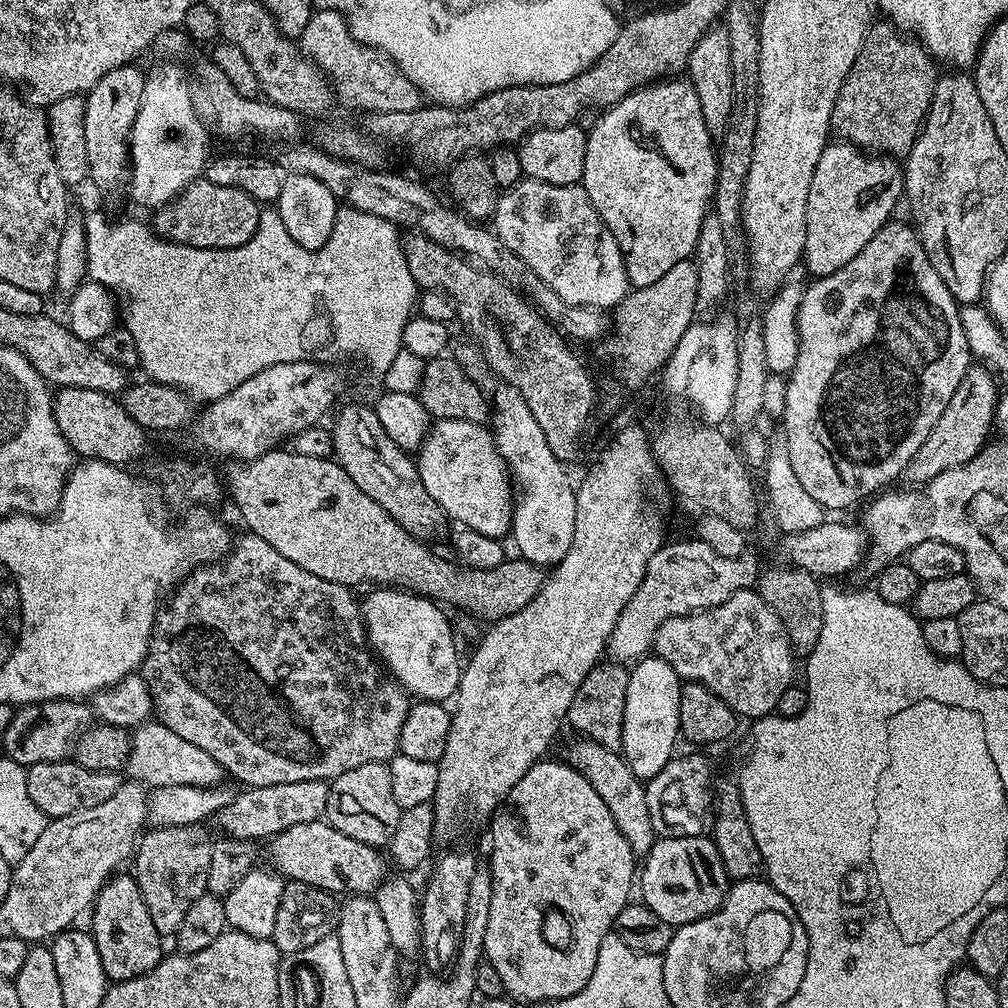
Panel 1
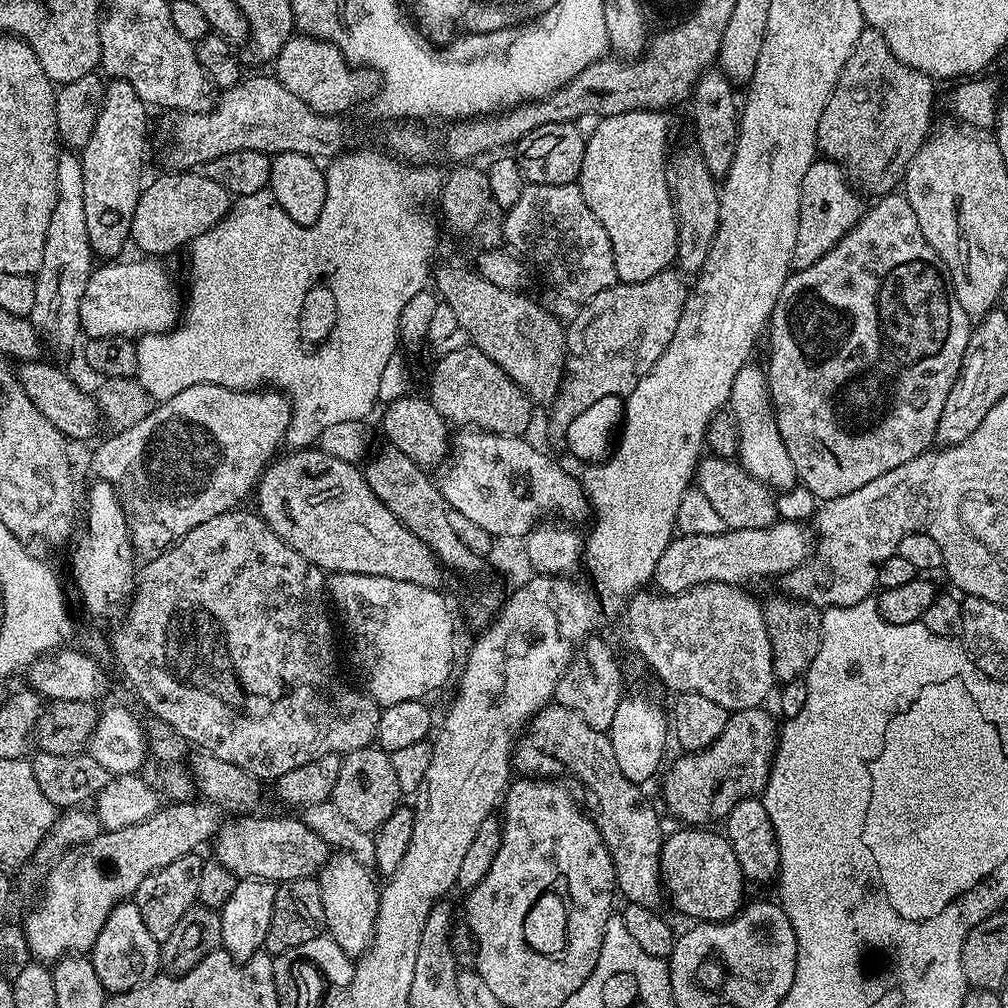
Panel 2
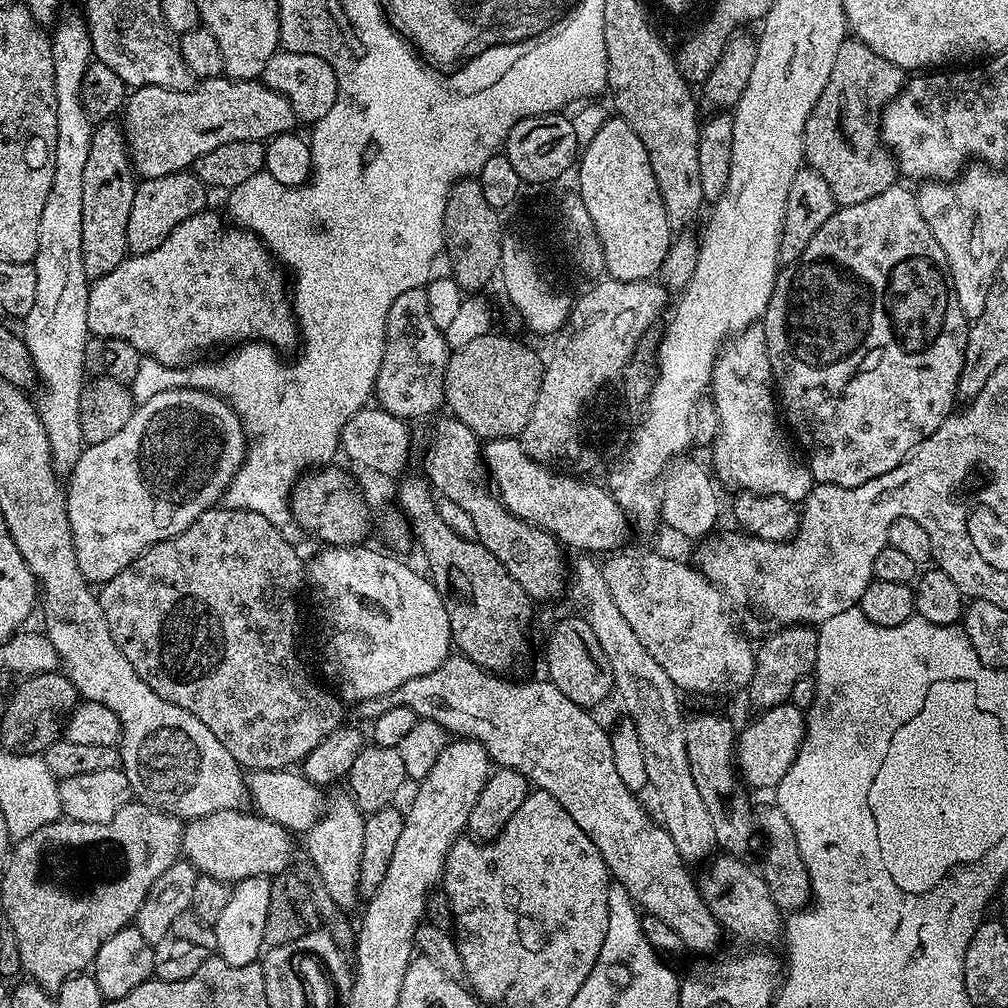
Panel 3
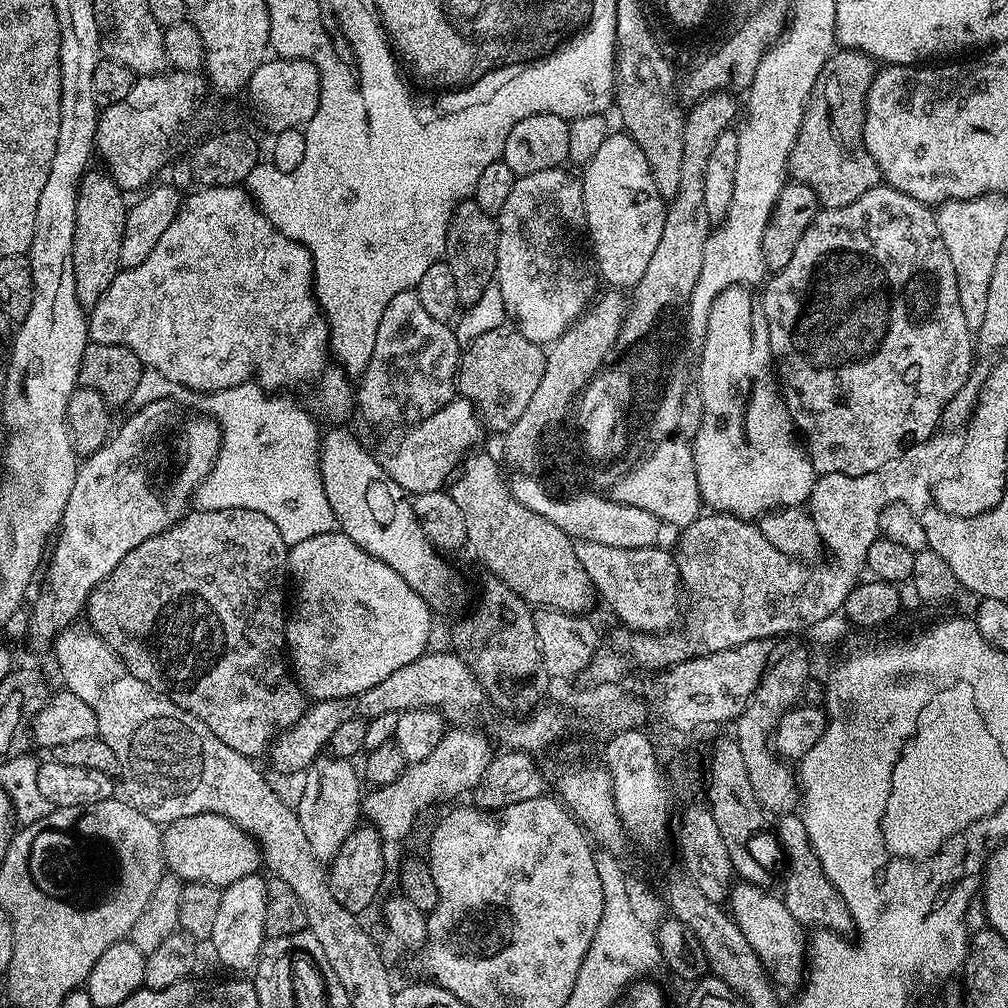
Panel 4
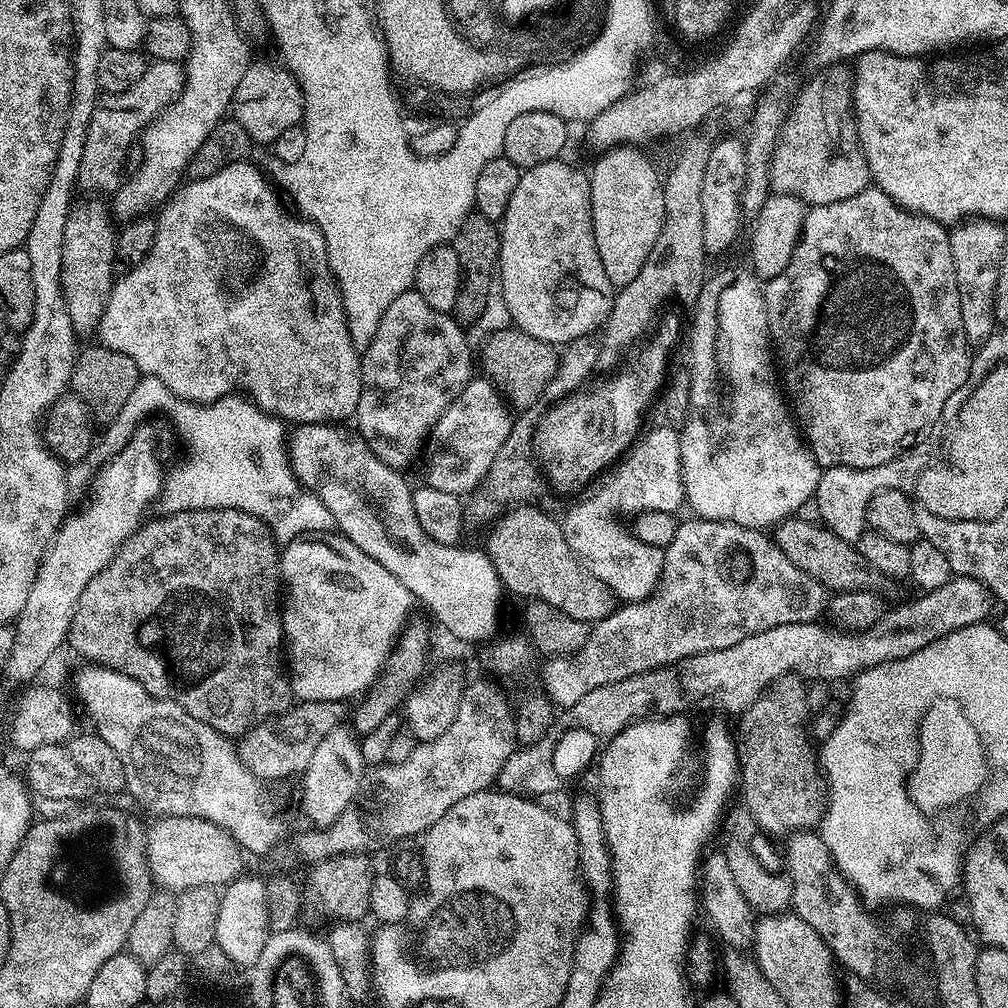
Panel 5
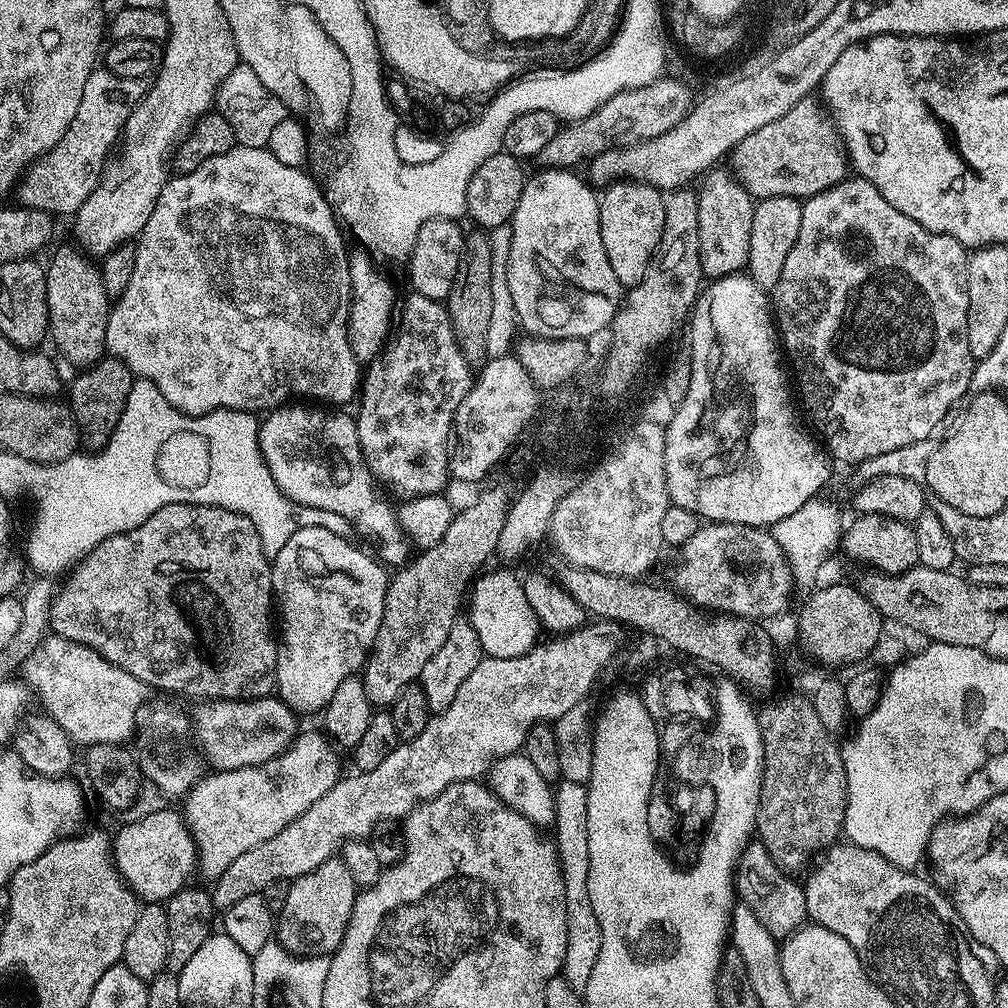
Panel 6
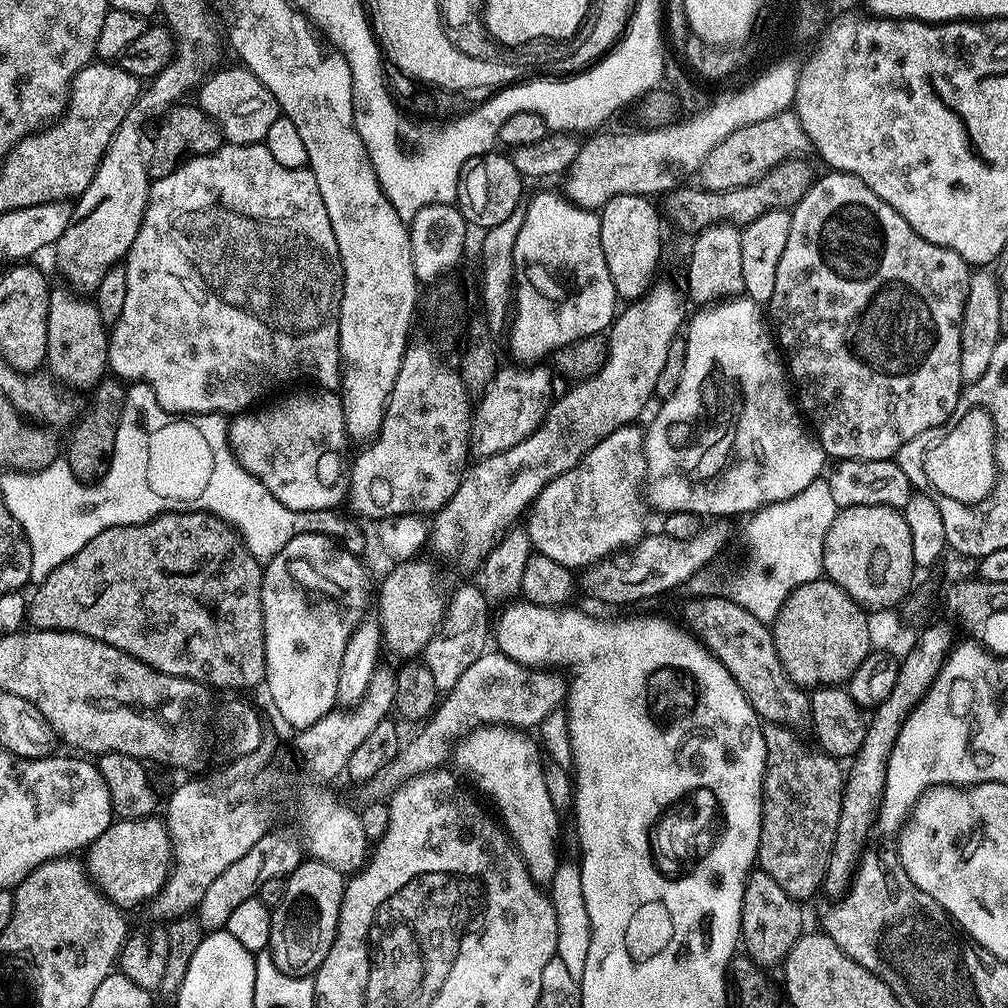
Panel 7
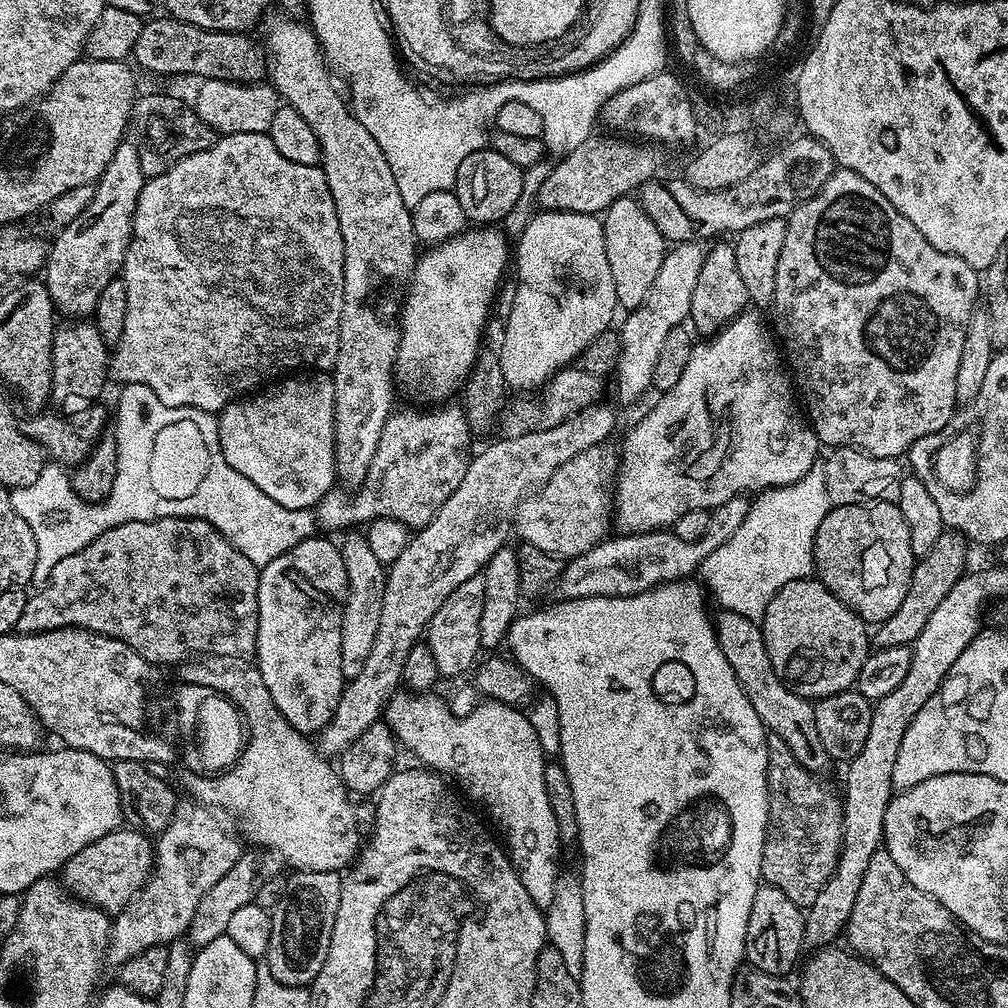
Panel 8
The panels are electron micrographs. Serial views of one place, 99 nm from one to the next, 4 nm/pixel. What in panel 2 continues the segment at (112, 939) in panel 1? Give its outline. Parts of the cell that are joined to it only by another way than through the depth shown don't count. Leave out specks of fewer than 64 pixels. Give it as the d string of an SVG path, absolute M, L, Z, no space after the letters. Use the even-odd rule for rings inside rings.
M125 902L110 910L110 918L106 918L106 926L102 926L102 934L94 942L90 950L90 959L94 971L98 973L105 993L115 994L134 990L147 980L153 980L161 971L161 941L146 930L146 922L142 922L142 914L134 902Z

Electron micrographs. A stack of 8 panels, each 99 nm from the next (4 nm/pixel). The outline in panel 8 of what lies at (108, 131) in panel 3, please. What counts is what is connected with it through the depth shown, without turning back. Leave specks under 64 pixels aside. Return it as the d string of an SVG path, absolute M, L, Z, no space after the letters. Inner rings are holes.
M64 322L57 327L56 332L52 335L52 398L51 403L56 404L72 404L74 402L88 406L95 402L104 392L104 383L107 382L109 376L110 380L110 348L104 343L102 334L97 330L95 323L92 322Z

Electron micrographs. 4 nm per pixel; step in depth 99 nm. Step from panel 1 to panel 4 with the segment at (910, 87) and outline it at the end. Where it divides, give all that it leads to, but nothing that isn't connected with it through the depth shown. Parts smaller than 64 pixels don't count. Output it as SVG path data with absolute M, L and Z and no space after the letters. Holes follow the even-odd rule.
M836 50L822 66L816 89L808 99L808 108L804 112L804 121L800 127L798 138L788 156L788 171L791 179L798 184L805 184L814 190L824 208L841 208L850 206L850 202L858 202L866 190L877 187L882 177L878 162L866 150L864 141L864 103L868 101L868 88L878 71L877 61L864 52L855 50Z

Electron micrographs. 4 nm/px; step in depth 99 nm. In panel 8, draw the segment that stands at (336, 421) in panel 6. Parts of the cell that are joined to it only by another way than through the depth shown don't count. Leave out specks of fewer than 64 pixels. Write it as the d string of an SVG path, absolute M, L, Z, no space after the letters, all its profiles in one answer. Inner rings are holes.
M292 374L255 394L237 398L219 413L220 445L226 462L250 478L278 506L311 509L337 483L334 454L334 386L324 374Z

